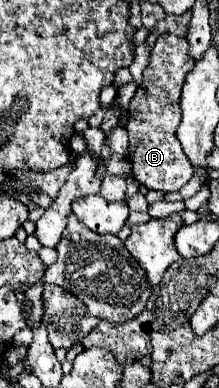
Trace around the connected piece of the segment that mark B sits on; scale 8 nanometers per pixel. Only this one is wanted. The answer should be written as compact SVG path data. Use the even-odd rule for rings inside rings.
M160 35L150 53L150 63L142 73L142 83L128 105L126 131L130 135L128 161L132 167L132 177L146 189L164 193L180 191L194 173L176 137L176 129L180 125L180 89L188 71L194 67L194 61L186 51L188 43L182 37Z

